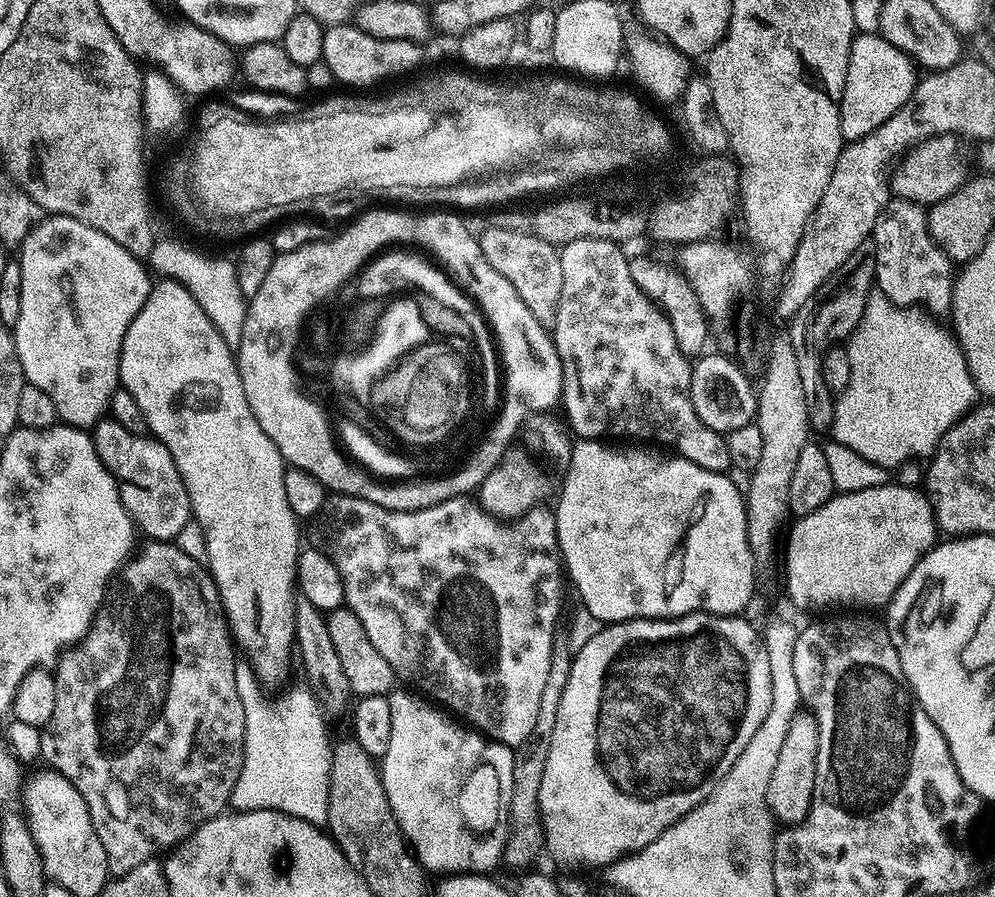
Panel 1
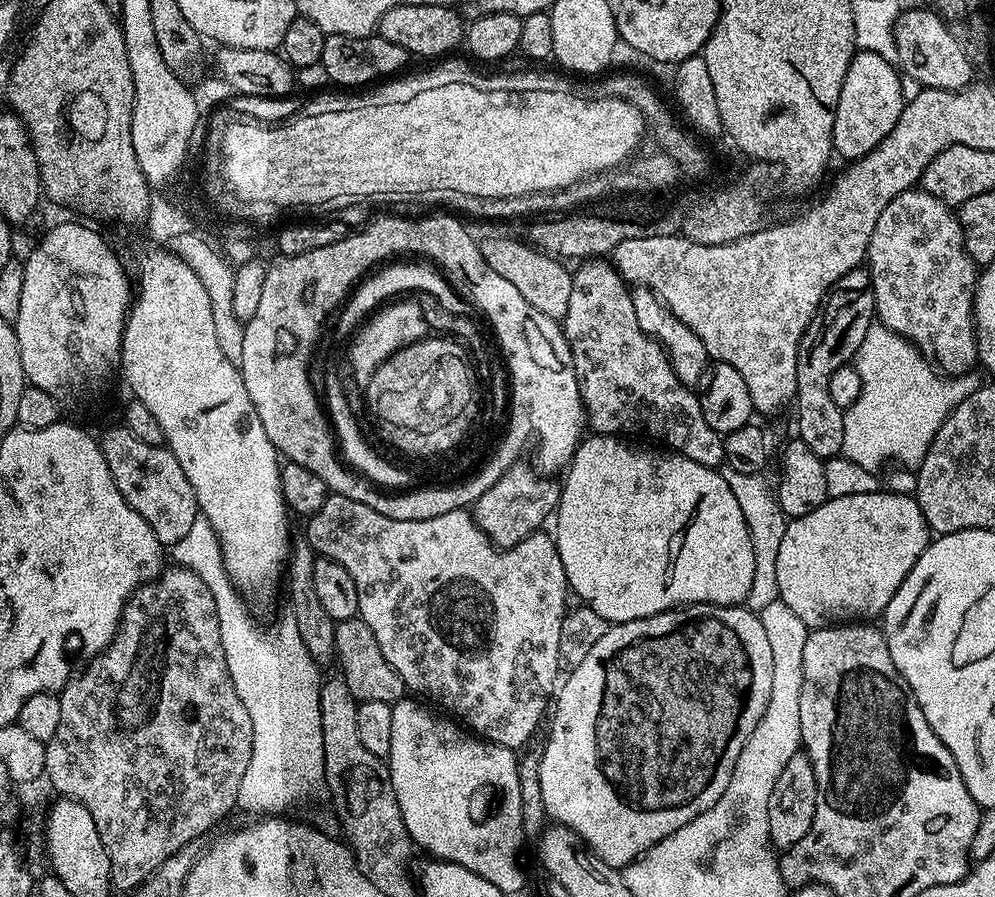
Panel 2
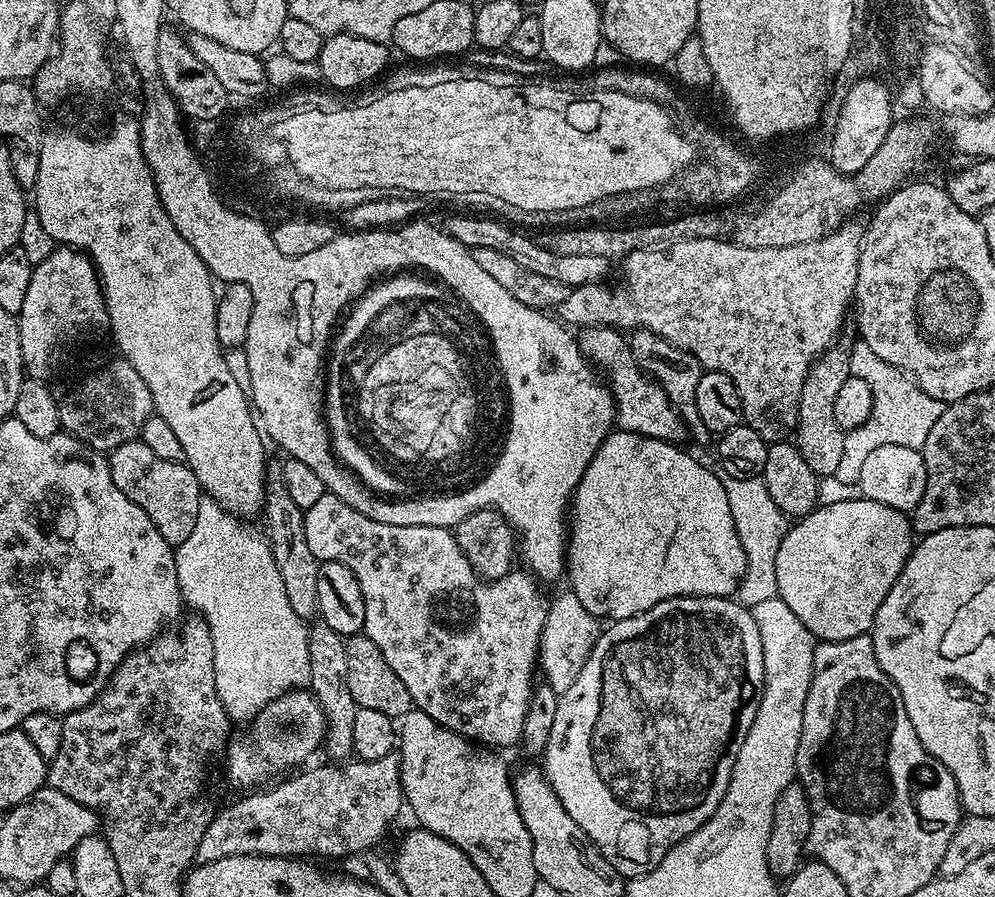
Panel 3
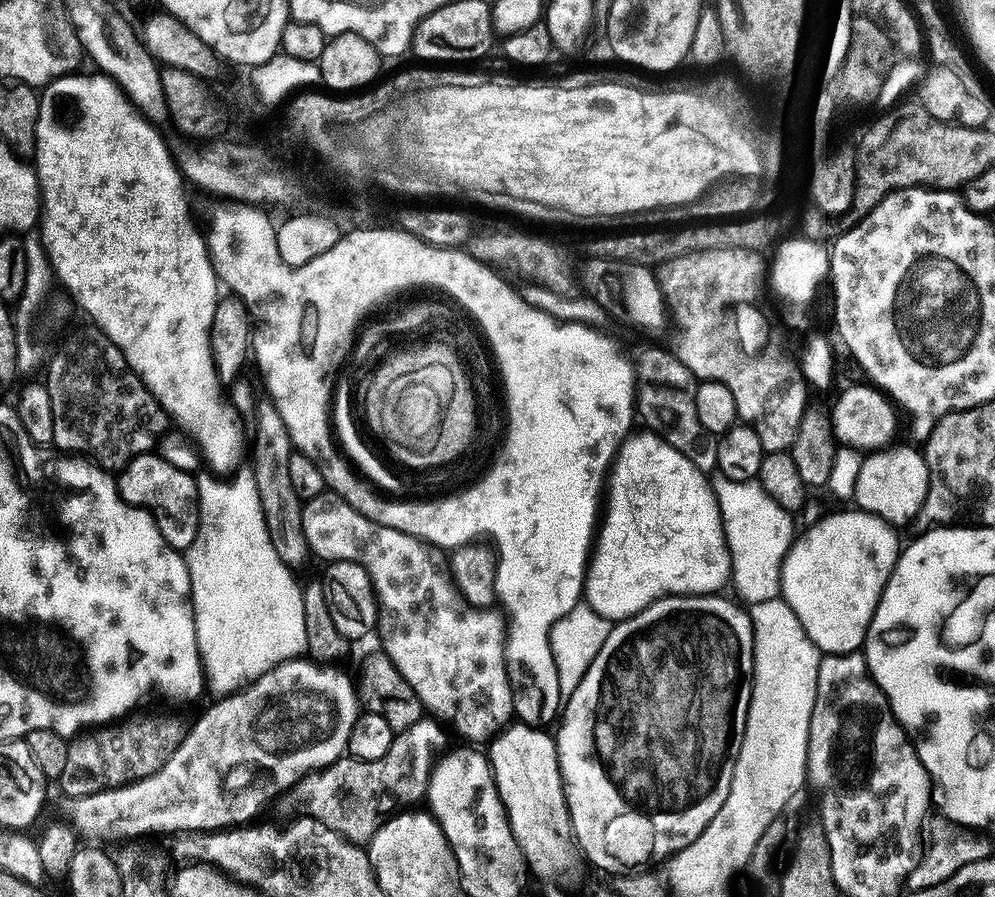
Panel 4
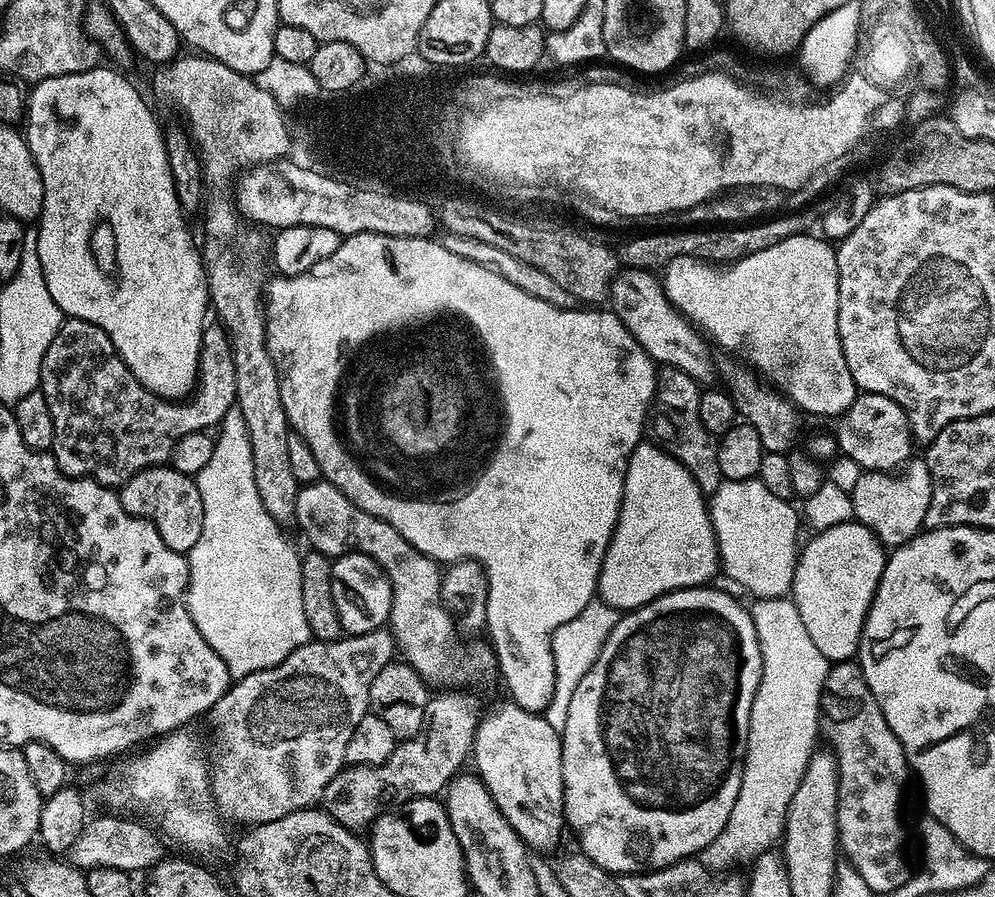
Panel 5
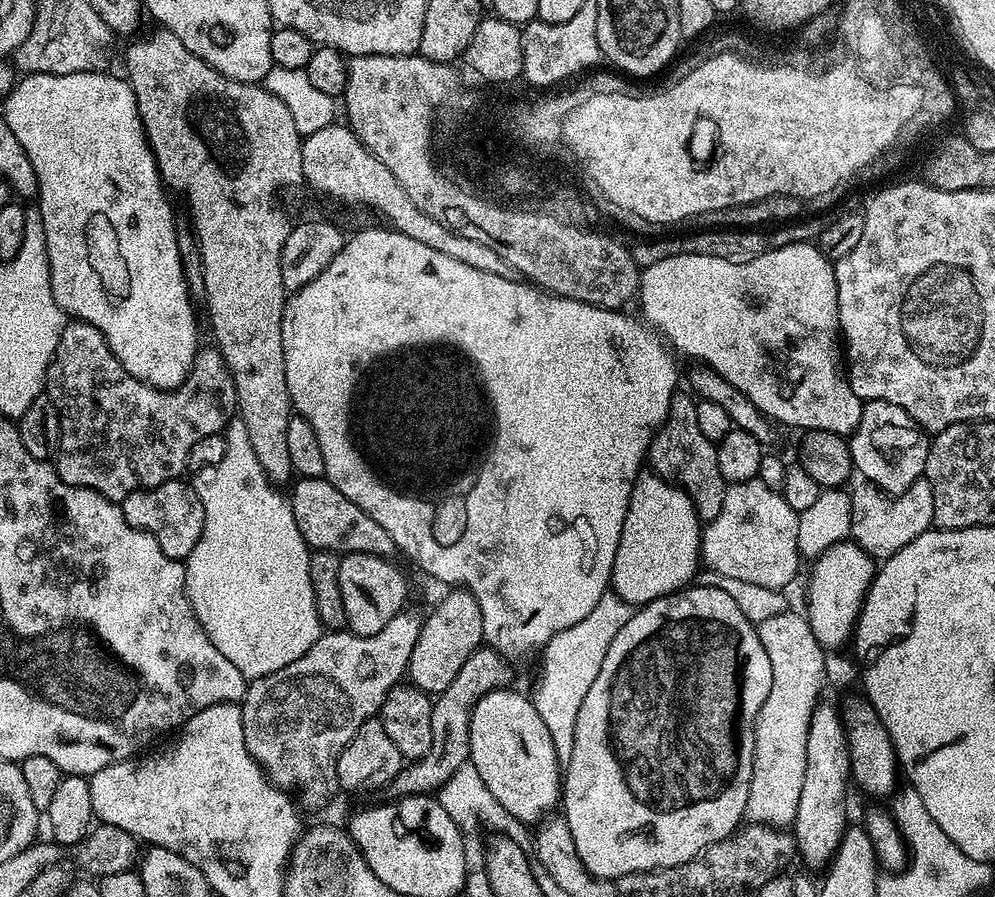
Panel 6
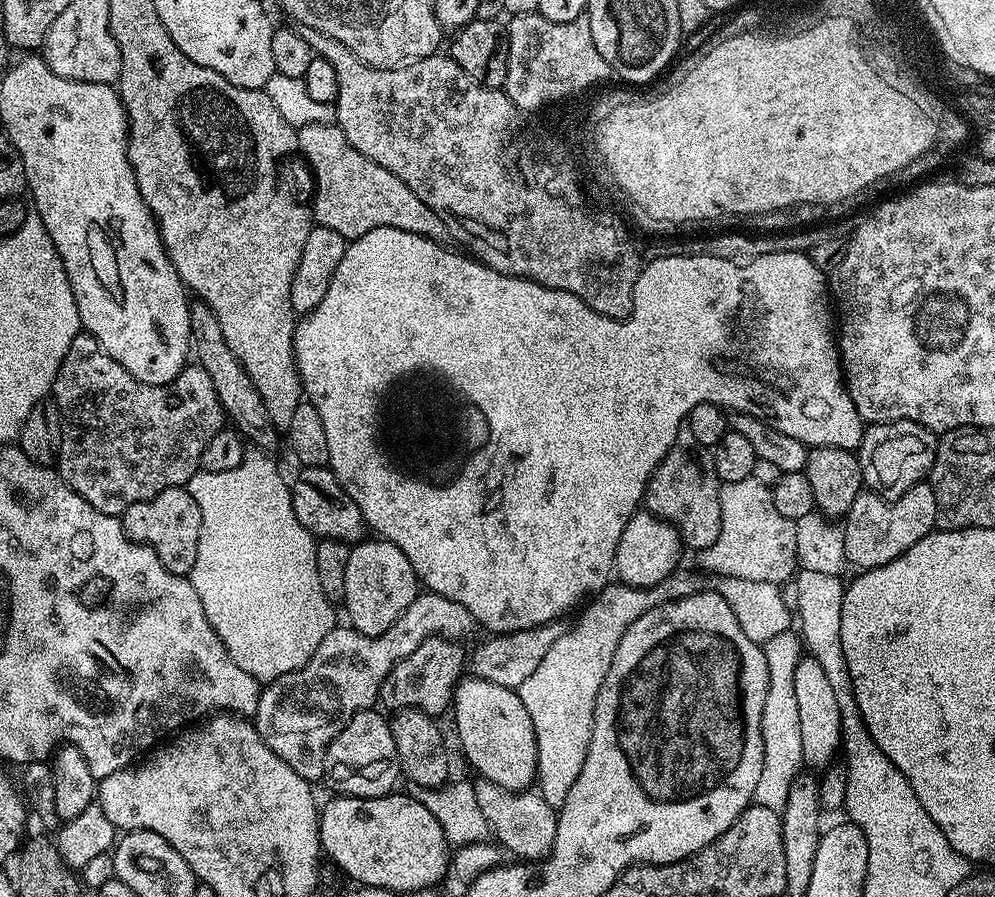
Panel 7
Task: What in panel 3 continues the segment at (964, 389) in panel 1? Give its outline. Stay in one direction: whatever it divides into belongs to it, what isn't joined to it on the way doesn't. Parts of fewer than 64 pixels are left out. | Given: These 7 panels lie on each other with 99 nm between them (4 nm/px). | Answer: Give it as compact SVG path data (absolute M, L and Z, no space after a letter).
M856 342L853 346L852 356L850 355L850 372L851 375L862 378L868 383L872 391L870 418L866 418L862 426L845 431L842 463L839 464L835 474L838 478L842 478L842 482L855 484L859 478L862 462L878 446L892 443L894 446L923 449L926 434L930 434L930 430L934 430L934 422L938 422L942 404L941 401L926 395L911 376L882 362L882 358L878 358L866 343Z

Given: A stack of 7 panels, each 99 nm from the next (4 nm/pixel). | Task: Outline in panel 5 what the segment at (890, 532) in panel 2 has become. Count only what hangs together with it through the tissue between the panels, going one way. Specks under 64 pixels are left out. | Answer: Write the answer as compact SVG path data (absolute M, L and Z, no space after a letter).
M849 522L835 525L824 531L817 531L808 545L801 547L796 561L796 573L792 579L790 598L802 614L802 623L810 633L810 639L829 662L848 662L857 655L860 646L860 635L868 617L878 582L884 573L886 548L879 537L866 525Z

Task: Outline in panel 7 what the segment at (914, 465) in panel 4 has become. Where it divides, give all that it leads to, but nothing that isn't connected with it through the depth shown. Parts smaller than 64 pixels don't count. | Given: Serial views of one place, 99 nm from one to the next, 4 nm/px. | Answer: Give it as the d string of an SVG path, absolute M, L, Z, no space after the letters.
M921 482L894 501L884 500L871 490L858 493L844 515L842 527L847 561L868 571L900 557L915 542L935 529L937 499L929 483Z

